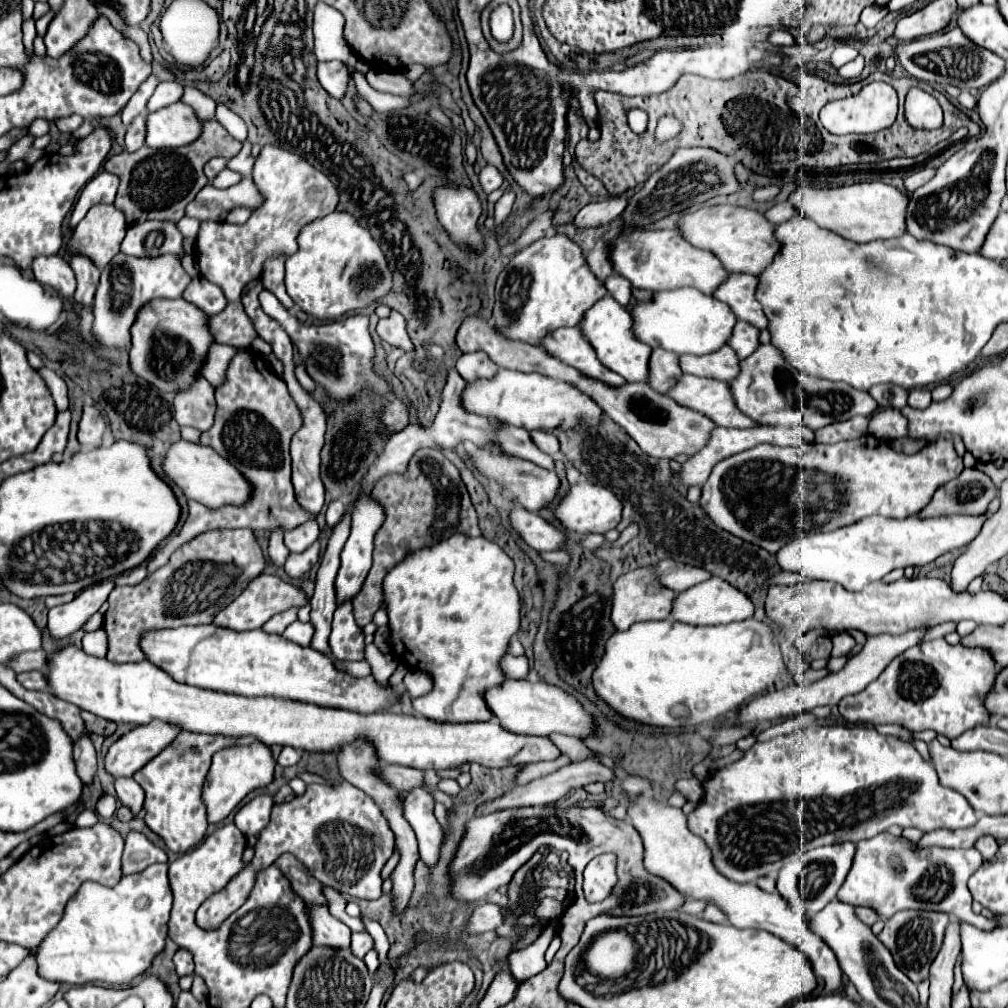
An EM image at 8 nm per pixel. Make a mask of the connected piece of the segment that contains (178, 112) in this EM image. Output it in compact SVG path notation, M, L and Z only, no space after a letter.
M173 103L147 117L147 137L145 143L155 149L185 147L199 139L203 131L201 121L195 111L185 103Z

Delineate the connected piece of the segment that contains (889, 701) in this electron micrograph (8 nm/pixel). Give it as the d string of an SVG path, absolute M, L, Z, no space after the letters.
M935 639L897 655L897 659L893 659L861 693L843 697L839 701L839 713L849 723L899 723L911 731L933 729L937 735L955 739L975 725L991 723L993 715L985 711L983 701L989 689L993 689L997 671L1001 671L1001 667L993 663L989 651L949 645L945 639Z

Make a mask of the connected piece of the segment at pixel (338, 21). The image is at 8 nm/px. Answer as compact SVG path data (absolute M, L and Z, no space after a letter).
M323 1L317 3L315 7L315 19L313 19L313 33L315 33L315 55L319 61L331 61L331 59L341 59L341 61L355 61L355 67L359 67L361 73L369 71L369 65L365 59L353 55L351 47L347 45L343 37L343 15L325 5Z

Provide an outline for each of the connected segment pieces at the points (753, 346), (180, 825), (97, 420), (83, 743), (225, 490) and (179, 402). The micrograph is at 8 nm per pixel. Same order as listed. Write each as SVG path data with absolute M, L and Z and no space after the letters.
M739 321L735 325L735 329L733 329L729 345L737 351L739 359L747 359L761 345L759 343L759 331L757 331L757 327L753 327L753 325L745 323L745 321Z
M181 731L171 745L133 775L133 779L145 789L145 823L165 841L169 851L185 853L197 847L205 837L207 817L205 805L201 803L201 787L211 767L213 753L234 745L250 745L253 741L253 736L229 738Z
M83 407L79 421L79 443L81 445L101 445L105 433L105 419L97 407Z
M83 733L81 739L75 739L73 743L73 759L77 765L77 775L83 783L91 783L93 775L97 771L97 753L93 747L93 741L89 733Z
M183 439L173 443L167 451L163 469L189 499L195 499L205 507L241 507L241 503L247 503L249 495L253 493L253 487L249 487L249 481L245 479L245 475L241 475L241 471L235 471L235 467L227 459L221 459L217 451L201 443L189 443Z
M199 377L193 387L175 395L175 419L179 425L191 425L199 431L207 431L213 425L215 397L213 387Z

